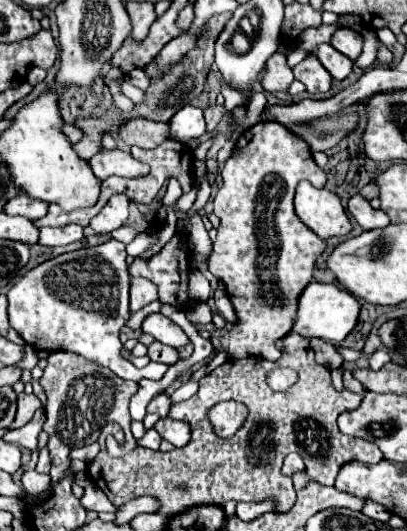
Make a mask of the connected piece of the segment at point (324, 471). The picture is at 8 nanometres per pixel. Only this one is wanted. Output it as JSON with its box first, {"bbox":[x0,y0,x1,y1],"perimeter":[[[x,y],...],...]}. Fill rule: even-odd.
{"bbox":[89,332,383,514],"perimeter":[[[291,332],[285,336],[285,352],[279,360],[279,366],[287,366],[293,368],[299,374],[299,382],[289,388],[287,392],[273,392],[267,382],[265,376],[269,370],[273,370],[277,364],[271,364],[267,360],[259,360],[259,358],[245,358],[245,360],[237,360],[237,358],[229,358],[225,364],[217,366],[211,374],[207,374],[205,378],[199,380],[199,392],[179,404],[171,406],[169,416],[177,418],[177,420],[187,420],[193,428],[193,436],[191,442],[183,448],[177,448],[173,452],[155,452],[155,450],[147,450],[147,448],[135,448],[131,454],[113,458],[107,454],[105,450],[105,436],[113,435],[120,443],[124,441],[124,432],[122,428],[115,422],[108,422],[102,429],[99,436],[99,444],[101,444],[101,452],[99,456],[89,464],[89,474],[91,480],[107,494],[107,498],[115,504],[121,506],[133,498],[139,496],[153,496],[161,502],[161,514],[181,514],[193,506],[203,506],[203,504],[221,504],[227,500],[235,500],[235,502],[263,502],[263,500],[275,500],[277,502],[277,510],[275,512],[289,512],[295,504],[295,488],[293,482],[289,482],[287,476],[281,474],[281,466],[283,460],[289,452],[297,452],[309,470],[309,478],[317,480],[323,486],[333,486],[337,472],[343,464],[359,460],[359,462],[367,462],[367,464],[375,464],[379,460],[383,460],[383,452],[367,440],[355,438],[355,436],[345,436],[339,432],[337,428],[337,416],[345,410],[353,410],[359,406],[359,402],[363,400],[363,394],[355,394],[349,392],[347,388],[343,390],[335,390],[333,382],[331,382],[331,374],[325,366],[319,366],[313,358],[313,348],[309,346],[311,338],[305,338],[297,332]],[[225,400],[235,400],[247,406],[249,414],[243,422],[243,426],[237,430],[235,436],[231,438],[219,438],[215,436],[209,416],[207,412]]]}

